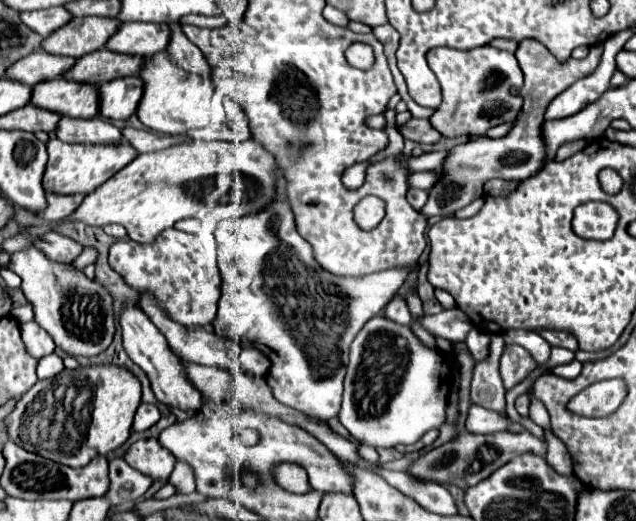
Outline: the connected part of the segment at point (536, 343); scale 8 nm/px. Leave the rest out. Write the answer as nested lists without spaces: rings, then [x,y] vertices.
[[[519,329],[519,331],[507,331],[507,333],[503,333],[503,339],[505,339],[507,345],[515,343],[515,345],[525,347],[533,355],[533,359],[537,361],[537,365],[545,365],[547,359],[549,359],[551,345],[539,333]]]

